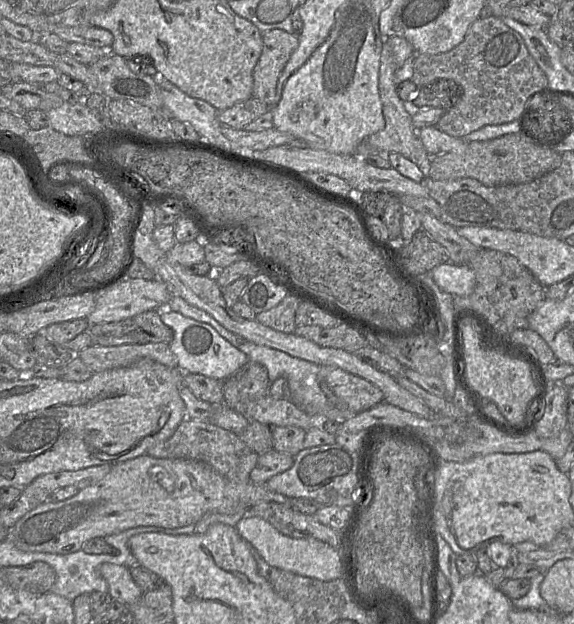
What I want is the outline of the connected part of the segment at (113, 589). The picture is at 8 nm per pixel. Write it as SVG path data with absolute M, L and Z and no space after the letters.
M104 563L99 567L99 573L108 583L110 597L126 606L134 605L144 594L134 582L130 568L124 565Z

